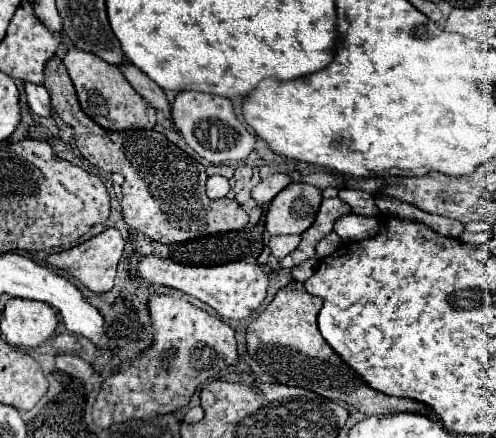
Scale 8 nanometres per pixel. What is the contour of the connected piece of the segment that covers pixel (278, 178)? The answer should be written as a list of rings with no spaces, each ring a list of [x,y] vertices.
[[[274,174],[262,182],[258,182],[254,188],[252,188],[252,198],[258,202],[258,206],[266,206],[272,202],[272,198],[290,184],[292,180],[284,174]]]

